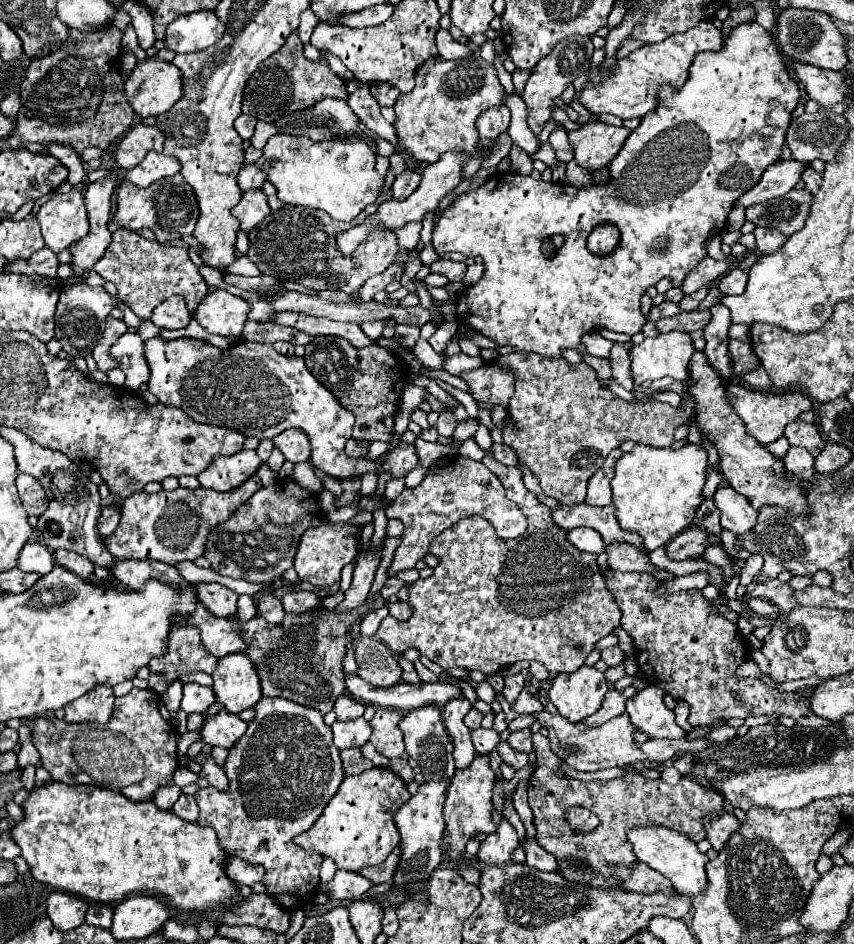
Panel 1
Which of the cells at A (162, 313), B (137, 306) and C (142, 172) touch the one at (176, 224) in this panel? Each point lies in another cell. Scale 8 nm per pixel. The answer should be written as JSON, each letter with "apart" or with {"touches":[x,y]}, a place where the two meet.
{"A":"apart","B":{"touches":[127,229]},"C":{"touches":[151,183]}}

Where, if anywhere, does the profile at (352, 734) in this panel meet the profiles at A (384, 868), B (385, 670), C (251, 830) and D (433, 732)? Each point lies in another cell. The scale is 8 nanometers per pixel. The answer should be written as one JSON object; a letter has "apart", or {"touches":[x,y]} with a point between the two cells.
{"A":"apart","B":"apart","C":{"touches":[333,739]},"D":"apart"}

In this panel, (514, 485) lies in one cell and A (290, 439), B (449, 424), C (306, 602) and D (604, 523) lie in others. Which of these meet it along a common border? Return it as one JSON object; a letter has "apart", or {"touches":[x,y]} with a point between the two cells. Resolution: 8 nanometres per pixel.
{"A":"apart","B":"apart","C":"apart","D":{"touches":[556,522]}}

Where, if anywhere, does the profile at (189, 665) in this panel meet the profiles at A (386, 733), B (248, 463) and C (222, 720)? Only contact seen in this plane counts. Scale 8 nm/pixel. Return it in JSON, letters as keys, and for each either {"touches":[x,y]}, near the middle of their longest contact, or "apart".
{"A":"apart","B":"apart","C":"apart"}

